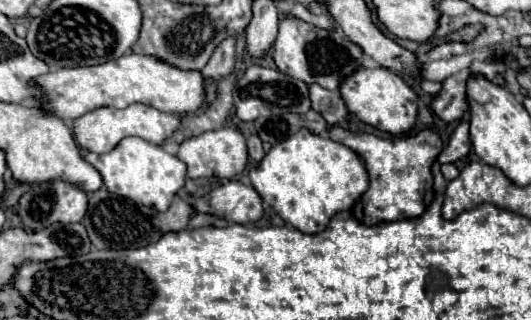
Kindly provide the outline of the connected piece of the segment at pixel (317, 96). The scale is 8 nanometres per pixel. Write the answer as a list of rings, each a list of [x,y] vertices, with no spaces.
[[[310,85],[310,99],[312,99],[312,109],[318,111],[328,125],[336,125],[348,119],[348,109],[338,91],[326,91],[324,87]]]

